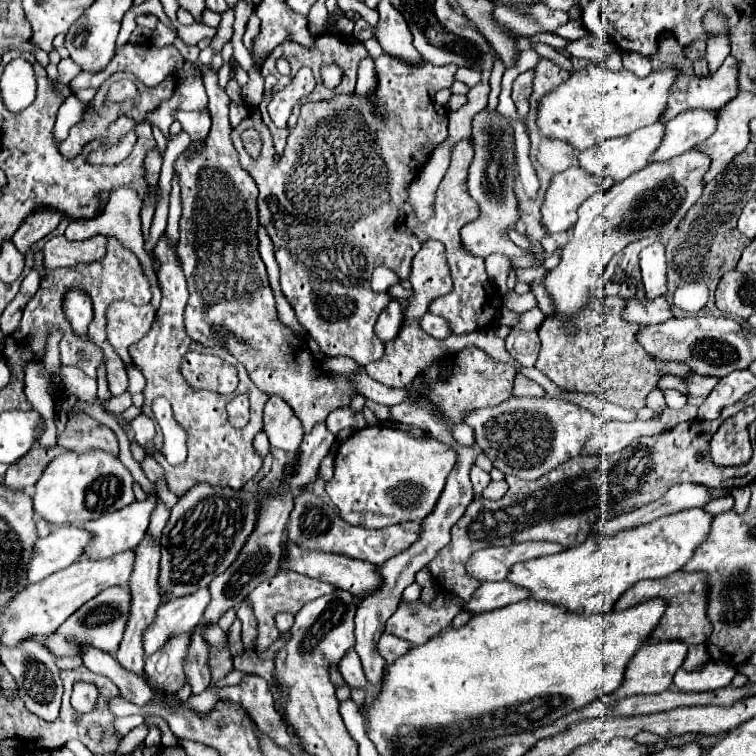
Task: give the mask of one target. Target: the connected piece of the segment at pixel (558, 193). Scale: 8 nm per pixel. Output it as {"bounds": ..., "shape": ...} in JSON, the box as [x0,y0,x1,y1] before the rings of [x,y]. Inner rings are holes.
{"bounds":[542,166,606,234],"shape":[[[572,166],[556,174],[546,190],[542,204],[542,224],[546,234],[556,234],[576,224],[578,206],[594,192],[604,190],[606,178],[588,178],[584,170]]]}

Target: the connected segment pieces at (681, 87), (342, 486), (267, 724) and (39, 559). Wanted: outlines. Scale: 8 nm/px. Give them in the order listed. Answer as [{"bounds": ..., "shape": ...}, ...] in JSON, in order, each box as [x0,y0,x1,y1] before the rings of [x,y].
[{"bounds":[660,56,738,122],"shape":[[[728,56],[710,80],[698,76],[676,78],[670,88],[666,110],[662,112],[660,122],[668,122],[676,114],[686,110],[694,110],[694,108],[714,110],[724,106],[726,102],[732,100],[732,96],[738,94],[736,76],[738,76],[736,60]]]},{"bounds":[326,426,456,528],"shape":[[[366,426],[340,444],[334,460],[334,476],[326,482],[326,494],[348,524],[384,528],[406,520],[420,522],[436,506],[452,464],[456,464],[456,454],[448,446],[440,446],[434,438],[414,440],[390,426]]]},{"bounds":[220,674,290,748],"shape":[[[246,674],[240,684],[226,686],[220,690],[220,701],[231,701],[242,704],[256,720],[258,728],[266,732],[278,746],[288,748],[290,736],[280,726],[280,716],[274,710],[274,700],[268,688],[268,682],[258,674]]]},{"bounds":[28,526,90,582],"shape":[[[60,526],[46,538],[38,538],[28,562],[28,582],[40,582],[46,576],[80,560],[90,534],[78,526]]]}]

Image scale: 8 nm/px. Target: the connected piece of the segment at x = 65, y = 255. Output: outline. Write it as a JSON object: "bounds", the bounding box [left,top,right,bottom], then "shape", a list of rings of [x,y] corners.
{"bounds":[44,234,106,270],"shape":[[[96,234],[88,240],[70,242],[64,236],[54,236],[44,244],[44,270],[58,266],[76,266],[80,262],[100,260],[106,252],[106,236]]]}

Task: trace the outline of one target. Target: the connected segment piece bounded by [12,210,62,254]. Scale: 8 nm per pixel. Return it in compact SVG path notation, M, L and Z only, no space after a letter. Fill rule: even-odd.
M40 210L40 214L32 214L32 218L28 218L28 222L24 222L24 226L20 226L20 230L16 230L16 234L12 236L12 244L22 252L30 252L32 244L38 242L40 238L48 236L58 224L60 224L60 214L52 212L52 210Z

